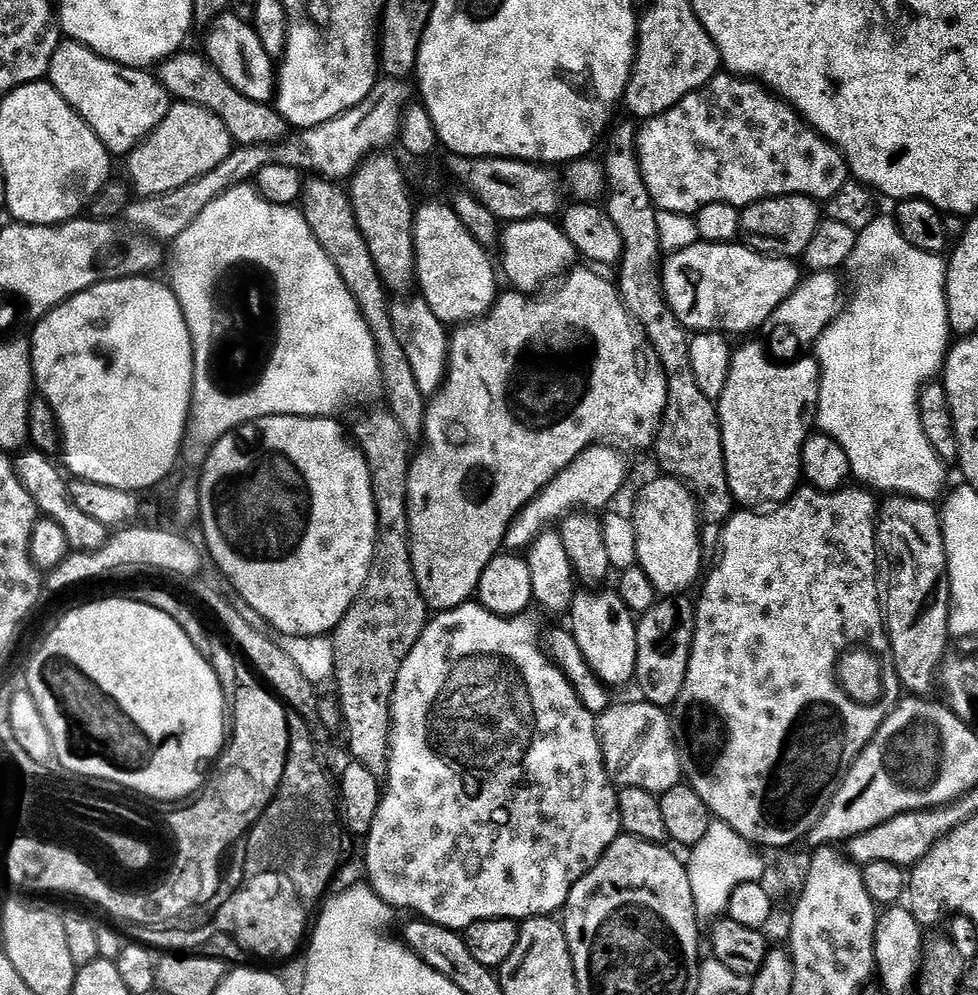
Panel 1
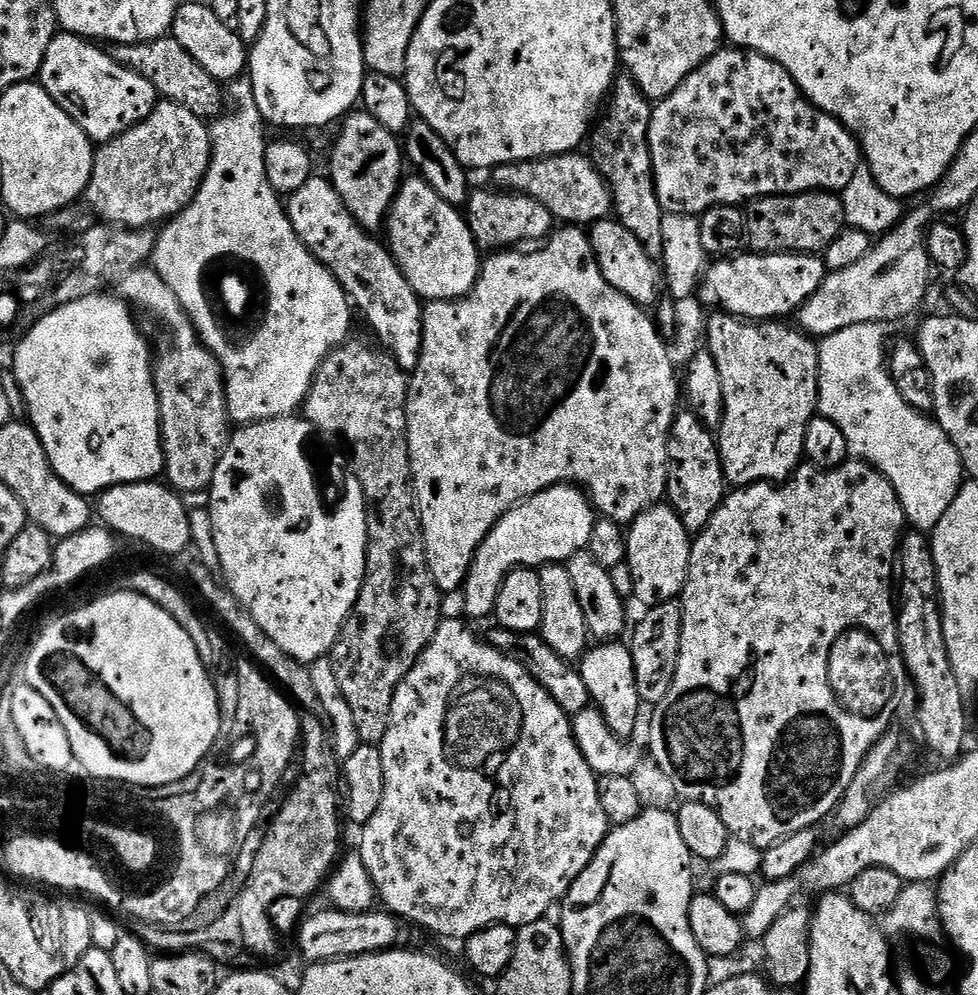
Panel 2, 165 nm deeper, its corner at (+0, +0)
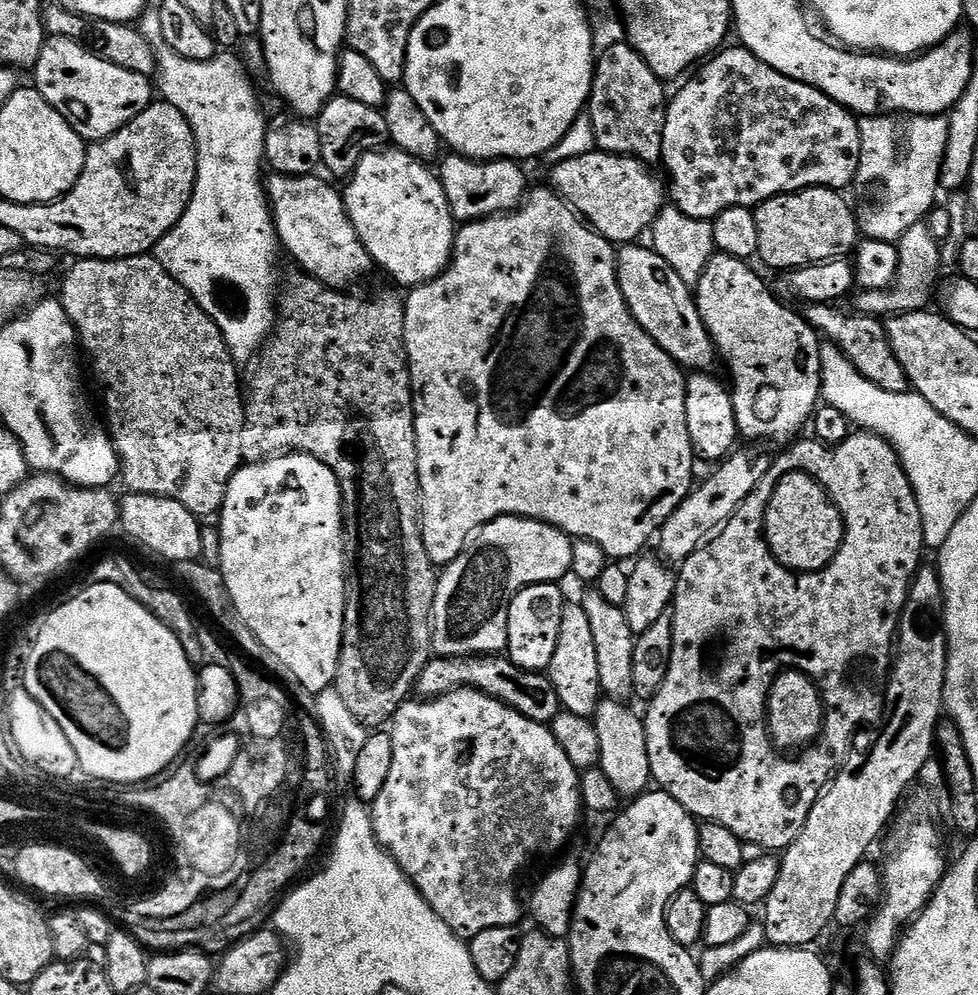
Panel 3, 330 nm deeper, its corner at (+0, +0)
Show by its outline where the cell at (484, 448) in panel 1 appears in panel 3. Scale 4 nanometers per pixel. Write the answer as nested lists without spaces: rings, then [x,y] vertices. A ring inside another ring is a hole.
[[[533,187],[527,193],[526,199],[519,210],[507,214],[486,216],[483,220],[473,220],[465,223],[457,231],[456,244],[452,248],[453,258],[448,267],[445,268],[444,273],[438,278],[426,281],[424,284],[415,285],[409,291],[412,293],[406,296],[404,300],[404,348],[408,352],[408,369],[412,375],[412,394],[416,406],[416,449],[418,450],[418,478],[420,479],[420,533],[422,534],[422,542],[426,546],[426,554],[430,554],[432,563],[437,566],[446,565],[454,558],[458,558],[458,554],[466,546],[468,537],[486,522],[497,520],[499,516],[528,516],[531,520],[541,520],[554,525],[555,528],[561,528],[562,531],[573,538],[590,538],[594,542],[598,542],[598,546],[602,546],[604,553],[613,561],[628,562],[643,553],[640,551],[647,546],[648,539],[651,536],[653,539],[659,533],[670,518],[670,514],[688,497],[688,493],[694,487],[694,479],[692,480],[694,453],[690,442],[690,430],[686,426],[686,376],[681,365],[672,360],[670,354],[666,354],[666,350],[662,350],[662,346],[658,346],[658,342],[654,342],[654,338],[650,338],[650,334],[646,334],[646,330],[642,330],[640,323],[633,318],[628,303],[624,301],[624,295],[618,282],[618,274],[616,273],[617,249],[612,241],[607,240],[606,237],[601,236],[599,232],[589,227],[578,215],[576,209],[571,208],[551,187],[535,188]]]

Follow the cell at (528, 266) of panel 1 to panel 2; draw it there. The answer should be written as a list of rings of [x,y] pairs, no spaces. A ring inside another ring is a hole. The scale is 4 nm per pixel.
[[[503,190],[492,192],[473,191],[466,205],[466,219],[472,237],[481,249],[512,250],[517,246],[528,246],[533,242],[543,242],[552,235],[554,221],[550,210],[542,206],[542,202],[534,202],[534,198],[513,194]]]

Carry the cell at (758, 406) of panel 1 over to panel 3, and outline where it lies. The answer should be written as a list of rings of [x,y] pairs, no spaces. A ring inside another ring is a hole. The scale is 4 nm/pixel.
[[[723,254],[712,256],[706,266],[706,270],[702,270],[702,278],[694,285],[696,305],[698,306],[698,314],[706,326],[708,336],[713,342],[719,359],[721,356],[721,358],[728,363],[728,372],[732,375],[732,380],[730,379],[730,391],[732,401],[734,402],[734,414],[736,415],[736,425],[740,431],[740,436],[748,440],[784,440],[783,442],[788,442],[801,435],[800,427],[802,427],[803,424],[805,427],[805,425],[811,421],[818,405],[821,403],[820,388],[822,389],[822,365],[820,362],[820,349],[822,347],[822,340],[816,329],[808,323],[807,319],[805,319],[801,313],[799,316],[798,313],[791,312],[791,310],[768,289],[767,282],[751,268],[752,266],[749,261],[739,260],[733,256]]]

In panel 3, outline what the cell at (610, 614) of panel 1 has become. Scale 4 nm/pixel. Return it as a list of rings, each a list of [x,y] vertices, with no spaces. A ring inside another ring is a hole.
[[[604,698],[596,705],[594,723],[600,747],[598,767],[604,771],[606,778],[610,778],[621,798],[635,798],[653,783],[653,779],[643,719],[639,715],[636,717],[624,704],[627,703],[616,698]]]

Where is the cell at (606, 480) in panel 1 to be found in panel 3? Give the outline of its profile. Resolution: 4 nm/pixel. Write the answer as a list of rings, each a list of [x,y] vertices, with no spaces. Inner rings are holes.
[[[499,516],[476,529],[458,558],[443,565],[439,573],[432,607],[433,653],[436,656],[503,653],[508,646],[508,604],[528,584],[563,581],[563,576],[572,571],[572,541],[573,537],[561,528],[528,516]]]

